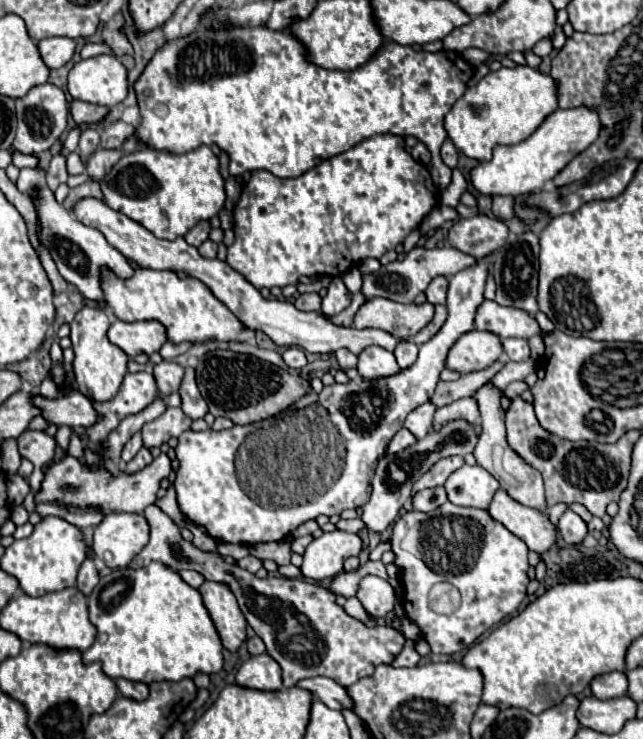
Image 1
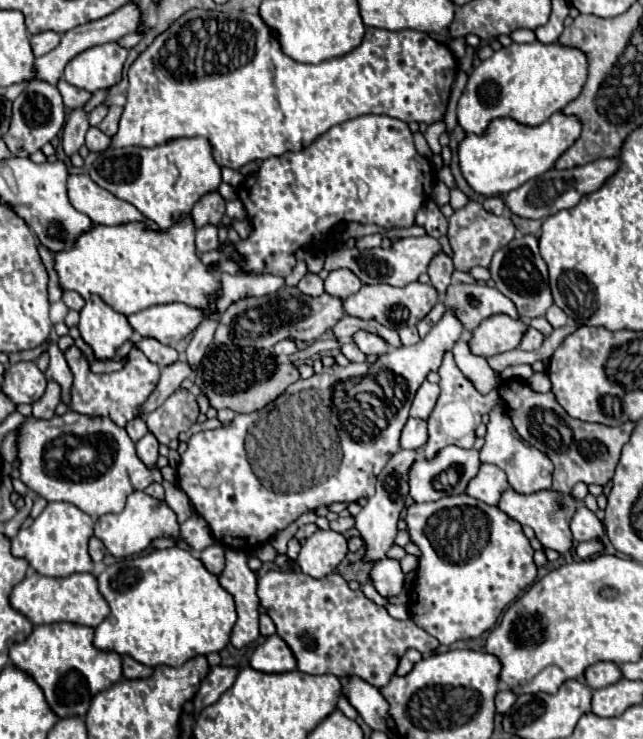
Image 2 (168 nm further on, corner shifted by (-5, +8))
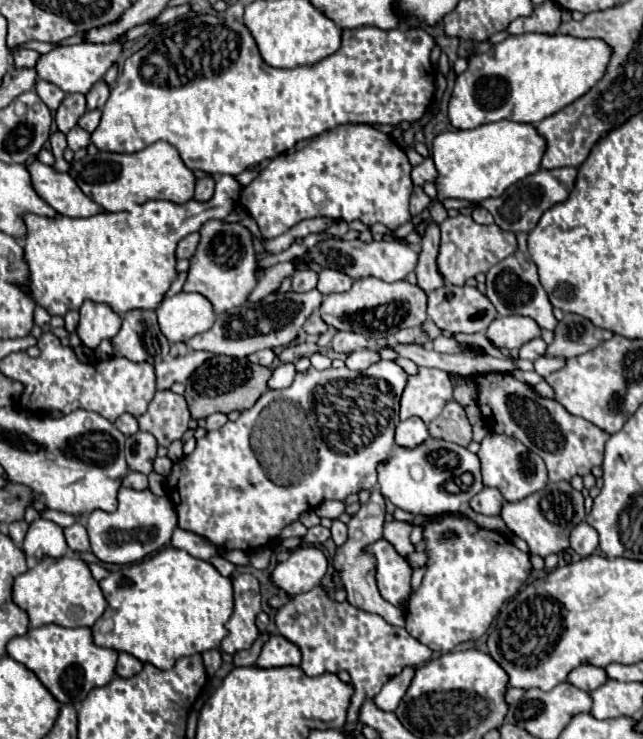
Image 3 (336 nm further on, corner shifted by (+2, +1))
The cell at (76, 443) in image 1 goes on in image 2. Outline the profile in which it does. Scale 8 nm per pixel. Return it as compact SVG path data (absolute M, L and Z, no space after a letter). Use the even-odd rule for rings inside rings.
M51 336L47 340L47 352L51 356L49 368L47 368L47 380L55 380L61 386L61 400L69 404L69 388L71 388L71 372L67 368L67 362L57 346L57 338Z

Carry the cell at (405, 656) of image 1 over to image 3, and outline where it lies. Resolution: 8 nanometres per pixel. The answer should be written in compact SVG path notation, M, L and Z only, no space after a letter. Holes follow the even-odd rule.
M404 667L404 671L396 677L392 677L384 687L382 691L374 697L374 703L384 709L384 711L394 711L400 703L400 699L404 697L410 681L414 677L414 667Z

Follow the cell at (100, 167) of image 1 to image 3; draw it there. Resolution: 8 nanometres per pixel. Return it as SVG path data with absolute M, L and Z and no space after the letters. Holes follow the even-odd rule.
M74 127L74 129L66 135L66 139L68 139L68 147L70 147L72 151L78 151L78 149L84 149L84 147L90 145L90 135L88 135L82 127Z

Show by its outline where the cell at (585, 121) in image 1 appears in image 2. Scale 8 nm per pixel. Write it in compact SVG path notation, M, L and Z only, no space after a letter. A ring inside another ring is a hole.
M555 112L539 126L519 124L513 118L495 118L481 136L467 134L459 142L459 168L467 184L477 194L503 196L527 180L547 172L555 160L579 138L579 134L579 120L575 120L575 116L565 116L563 112Z

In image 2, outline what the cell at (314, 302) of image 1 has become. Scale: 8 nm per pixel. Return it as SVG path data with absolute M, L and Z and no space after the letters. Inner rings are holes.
M307 272L307 274L299 280L297 288L299 288L303 294L307 294L307 296L321 296L321 294L323 294L323 280L319 278L319 274Z

